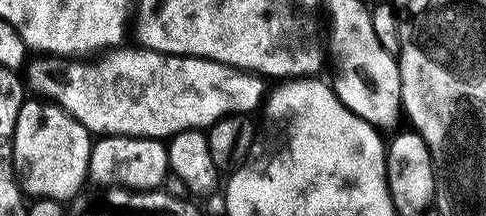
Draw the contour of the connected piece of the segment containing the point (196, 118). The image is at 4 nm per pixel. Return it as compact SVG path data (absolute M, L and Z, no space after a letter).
M144 47L125 48L110 48L89 59L94 61L74 59L69 55L34 56L37 58L34 61L32 58L27 65L28 88L32 92L34 89L38 98L48 99L65 110L90 134L154 139L168 139L176 133L182 133L184 129L204 130L220 117L228 117L231 113L252 114L252 109L262 104L267 91L267 85L264 85L266 82L258 74L234 69L232 65L220 65L218 61L208 61L206 57L176 57L173 53L156 53Z

